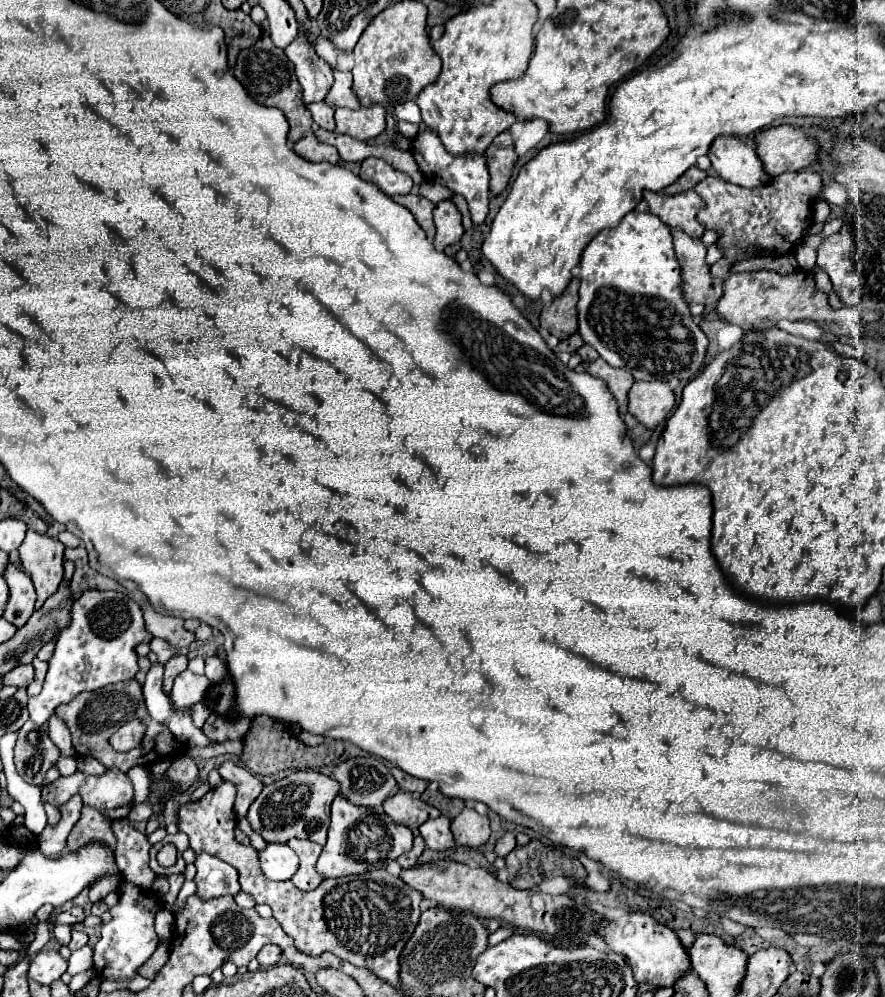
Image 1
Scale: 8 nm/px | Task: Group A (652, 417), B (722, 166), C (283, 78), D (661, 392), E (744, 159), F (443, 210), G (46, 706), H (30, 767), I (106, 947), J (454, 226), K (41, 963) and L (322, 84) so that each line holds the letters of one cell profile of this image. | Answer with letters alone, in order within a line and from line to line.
A D
B E
C
F J
G
H
I
K
L

